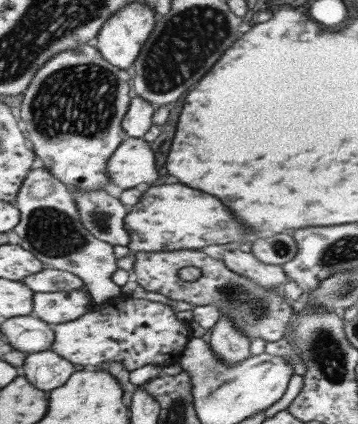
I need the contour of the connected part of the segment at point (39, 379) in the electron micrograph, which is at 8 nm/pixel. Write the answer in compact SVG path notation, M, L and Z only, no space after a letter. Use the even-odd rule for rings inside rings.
M50 349L29 353L24 370L30 382L34 382L34 386L42 390L54 390L58 386L64 386L78 368L74 363Z

